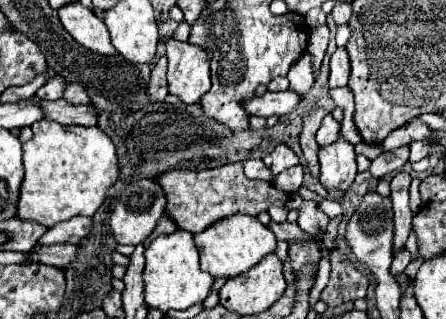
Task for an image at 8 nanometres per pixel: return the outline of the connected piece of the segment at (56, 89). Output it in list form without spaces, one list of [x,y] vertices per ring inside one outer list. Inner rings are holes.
[[[56,75],[44,87],[40,87],[36,91],[36,95],[40,99],[52,99],[54,101],[54,99],[60,99],[64,95],[64,87],[66,87],[66,79],[62,79],[60,75]]]

